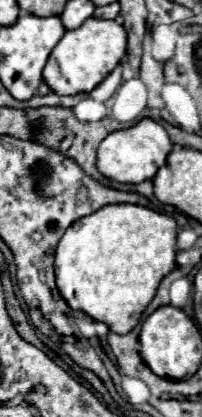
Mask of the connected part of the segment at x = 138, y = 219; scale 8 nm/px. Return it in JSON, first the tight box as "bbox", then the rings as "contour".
{"bbox":[55,204,177,334],"contour":[[[107,204],[97,212],[73,222],[59,240],[55,250],[57,288],[73,310],[83,310],[93,320],[105,322],[111,332],[127,334],[137,326],[143,310],[153,300],[159,282],[177,266],[175,242],[177,224],[171,216],[135,204]]]}

